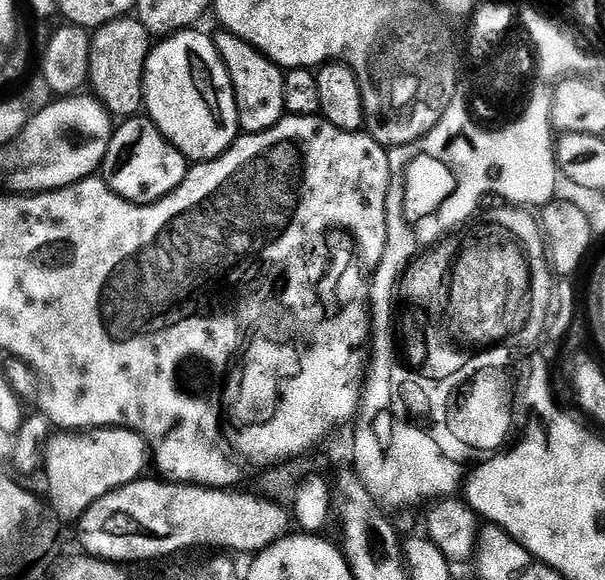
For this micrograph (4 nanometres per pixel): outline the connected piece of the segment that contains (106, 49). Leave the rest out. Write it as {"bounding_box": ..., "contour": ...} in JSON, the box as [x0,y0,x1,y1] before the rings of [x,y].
{"bounding_box":[88,18,154,118],"contour":[[[121,18],[103,24],[91,33],[88,79],[96,99],[113,117],[131,118],[144,108],[144,71],[148,53],[154,47],[153,37],[135,18]]]}

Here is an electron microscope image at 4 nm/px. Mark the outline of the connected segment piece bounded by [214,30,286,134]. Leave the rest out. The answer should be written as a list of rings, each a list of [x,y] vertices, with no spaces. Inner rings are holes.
[[[220,30],[220,33],[215,33],[214,39],[218,54],[230,74],[230,82],[232,83],[234,98],[238,106],[238,122],[240,123],[241,133],[247,134],[249,132],[265,132],[270,130],[279,120],[284,119],[286,115],[284,111],[285,69],[273,62],[264,52],[260,52],[254,46],[250,46],[250,42],[238,38],[232,32]]]

